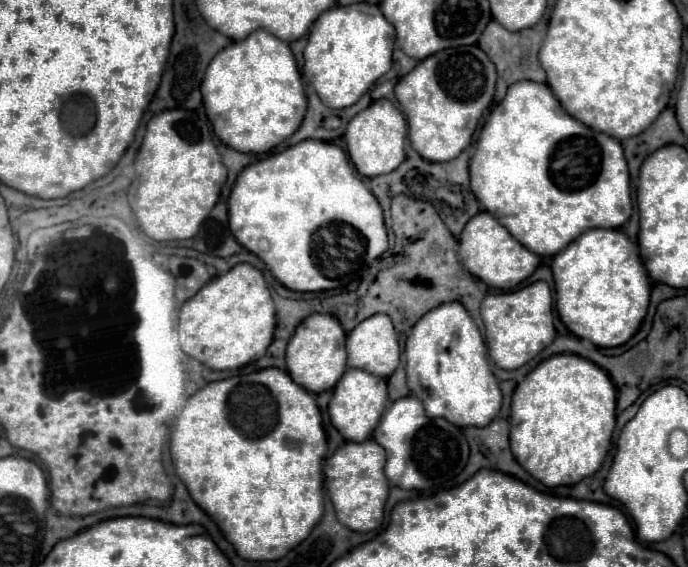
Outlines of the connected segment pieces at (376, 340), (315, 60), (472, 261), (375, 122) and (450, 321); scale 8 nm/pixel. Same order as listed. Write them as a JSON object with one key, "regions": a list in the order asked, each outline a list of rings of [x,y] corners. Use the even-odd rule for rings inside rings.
{"regions":[[[[386,314],[360,322],[346,340],[348,366],[388,378],[400,364],[400,344]]],[[[360,2],[330,8],[320,14],[310,30],[308,46],[304,48],[304,76],[326,106],[334,110],[348,108],[390,70],[394,40],[394,26],[390,26],[378,6]]],[[[478,212],[470,222],[466,224],[462,236],[460,236],[460,250],[458,250],[460,264],[476,278],[480,278],[484,284],[500,290],[512,290],[520,282],[524,282],[540,264],[540,258],[526,250],[492,214]]],[[[382,98],[382,100],[372,102],[366,110],[358,112],[350,120],[350,124],[344,132],[344,138],[346,138],[346,144],[348,144],[350,160],[356,166],[356,170],[362,176],[374,178],[374,176],[388,174],[388,172],[396,170],[404,162],[406,134],[408,134],[408,126],[406,126],[402,112],[390,100]]],[[[460,302],[442,304],[424,314],[406,340],[406,378],[410,392],[422,400],[430,418],[446,418],[456,426],[488,426],[502,406],[498,380],[486,362],[480,330]]]]}

